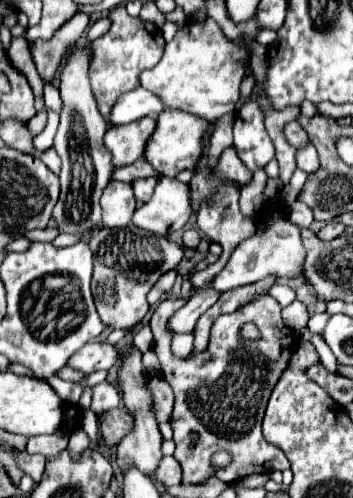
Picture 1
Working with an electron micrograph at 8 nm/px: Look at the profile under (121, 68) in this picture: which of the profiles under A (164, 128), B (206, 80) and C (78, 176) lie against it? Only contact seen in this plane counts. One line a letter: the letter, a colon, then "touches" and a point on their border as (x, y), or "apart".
A: apart
B: touches (153, 66)
C: touches (92, 92)

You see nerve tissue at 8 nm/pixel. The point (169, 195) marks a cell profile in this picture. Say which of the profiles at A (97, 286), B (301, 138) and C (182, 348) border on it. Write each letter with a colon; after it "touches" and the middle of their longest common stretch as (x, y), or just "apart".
A: touches (149, 231)
B: apart
C: apart

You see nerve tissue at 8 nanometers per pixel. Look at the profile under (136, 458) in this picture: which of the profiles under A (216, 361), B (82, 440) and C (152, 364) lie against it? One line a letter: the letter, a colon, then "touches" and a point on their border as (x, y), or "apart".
A: touches (172, 429)
B: apart
C: touches (144, 365)

